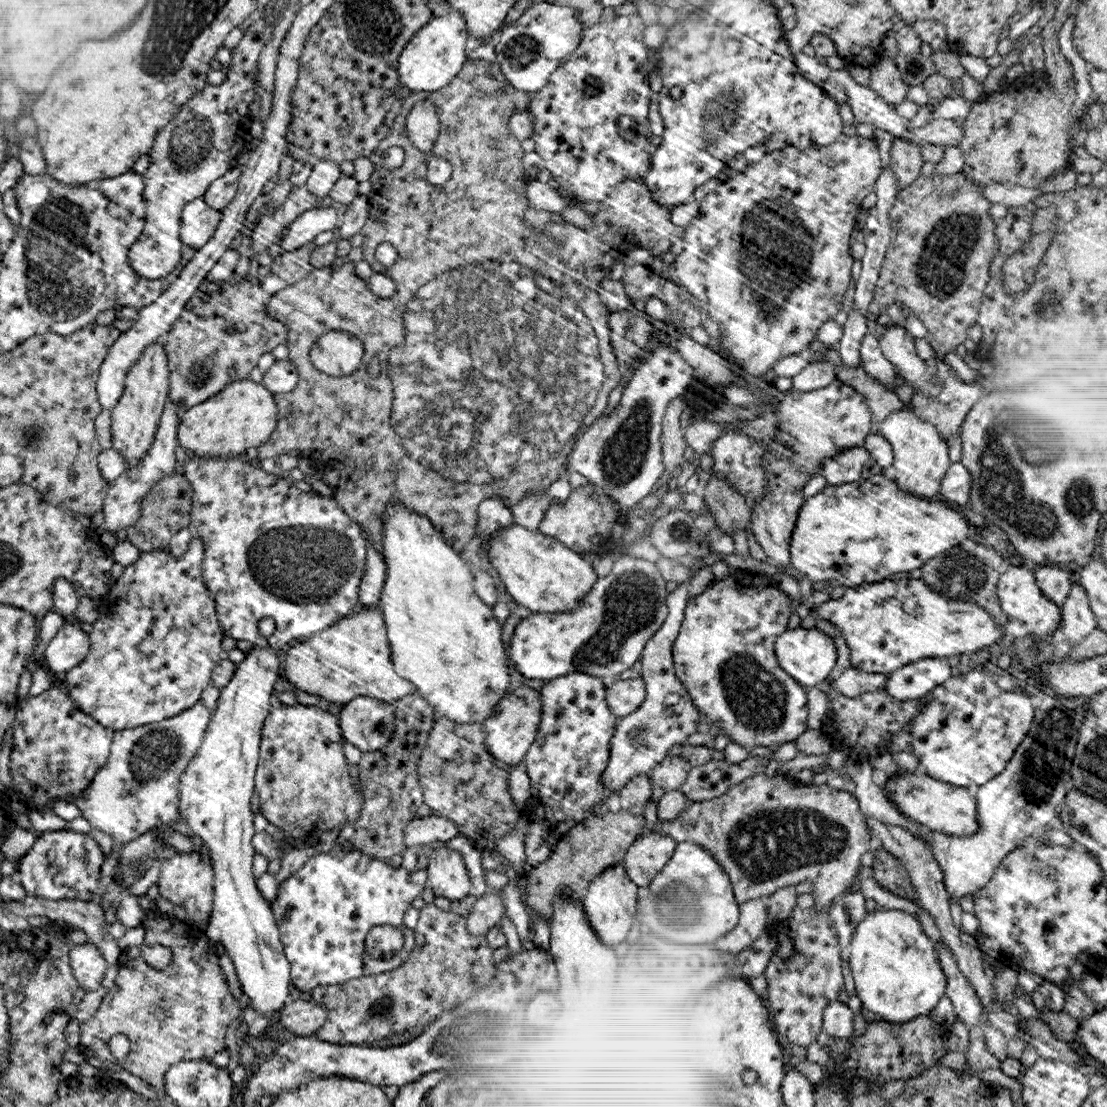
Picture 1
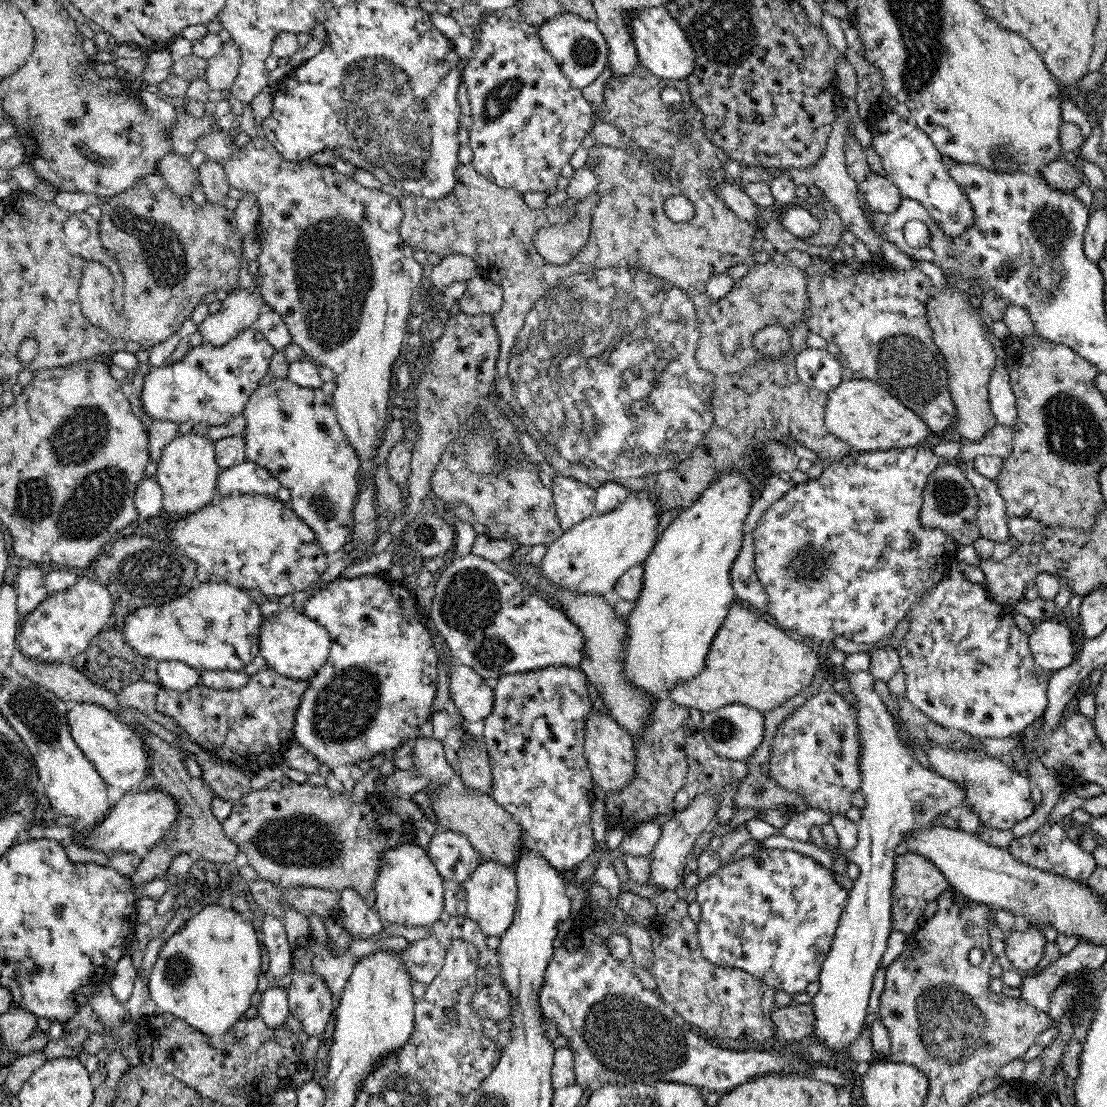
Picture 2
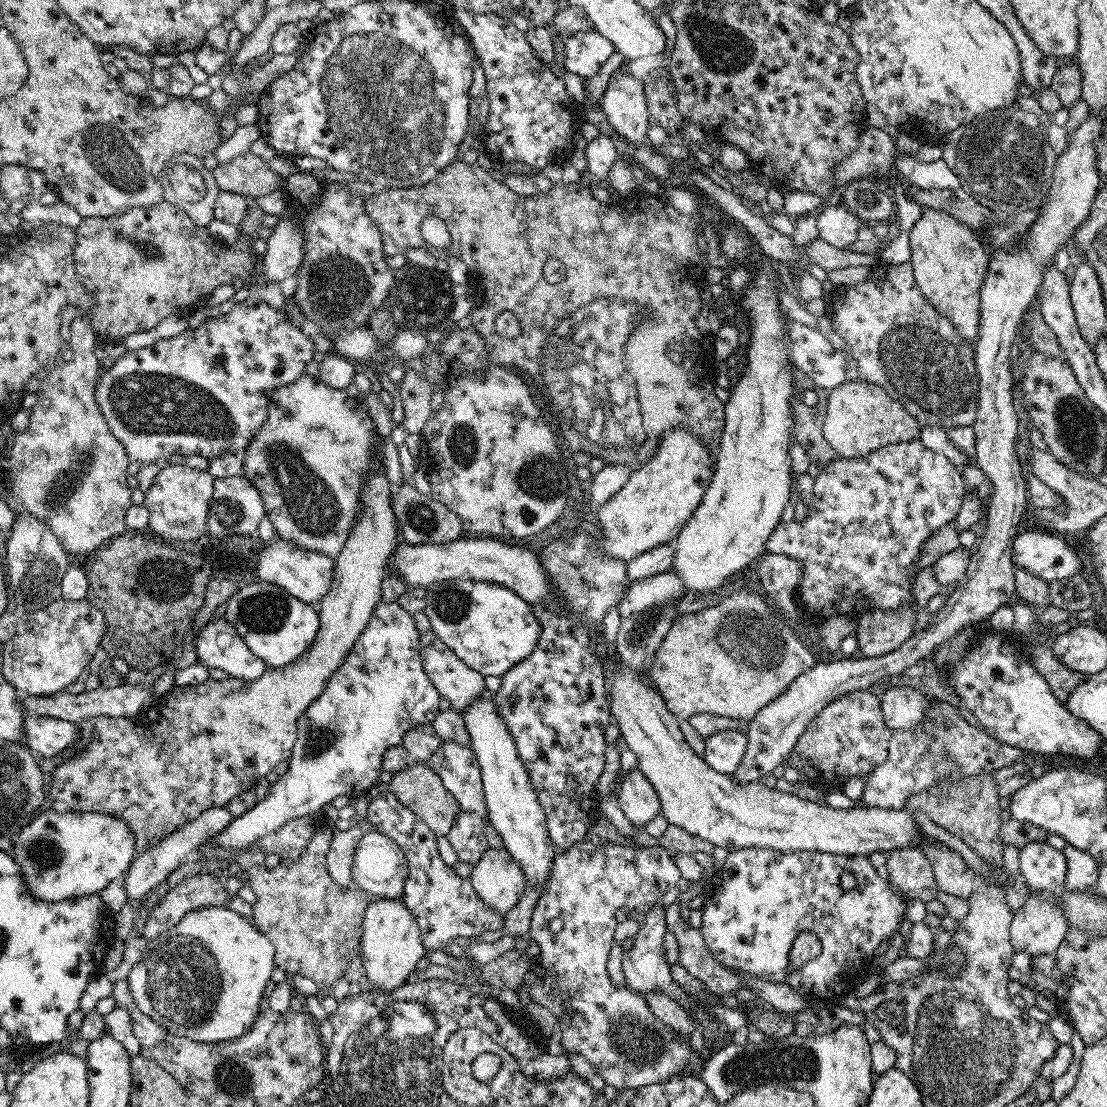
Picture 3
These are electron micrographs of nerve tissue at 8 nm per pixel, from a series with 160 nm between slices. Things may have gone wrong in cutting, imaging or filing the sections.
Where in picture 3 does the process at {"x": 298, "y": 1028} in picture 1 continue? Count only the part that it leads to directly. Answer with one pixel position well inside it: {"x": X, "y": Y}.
{"x": 777, "y": 1025}

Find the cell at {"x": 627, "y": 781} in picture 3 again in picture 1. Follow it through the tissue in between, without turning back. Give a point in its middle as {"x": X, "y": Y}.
{"x": 509, "y": 729}

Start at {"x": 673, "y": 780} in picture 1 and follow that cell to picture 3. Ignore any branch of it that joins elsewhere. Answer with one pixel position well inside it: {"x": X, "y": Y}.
{"x": 422, "y": 743}

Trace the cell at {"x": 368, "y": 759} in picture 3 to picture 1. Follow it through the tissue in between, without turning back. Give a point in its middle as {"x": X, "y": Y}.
{"x": 724, "y": 660}

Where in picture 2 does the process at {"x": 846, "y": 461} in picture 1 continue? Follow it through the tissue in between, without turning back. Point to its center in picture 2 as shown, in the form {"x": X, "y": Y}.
{"x": 249, "y": 479}

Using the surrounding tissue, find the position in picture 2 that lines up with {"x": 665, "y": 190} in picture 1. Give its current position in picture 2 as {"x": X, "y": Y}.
{"x": 441, "y": 190}

